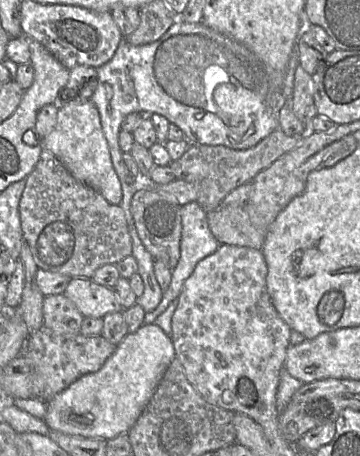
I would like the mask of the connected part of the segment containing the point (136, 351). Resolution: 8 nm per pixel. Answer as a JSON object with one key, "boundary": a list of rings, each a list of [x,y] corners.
{"boundary":[[[154,323],[143,324],[124,337],[98,371],[81,376],[47,401],[43,420],[51,430],[69,435],[109,440],[127,434],[174,357],[171,337]]]}

